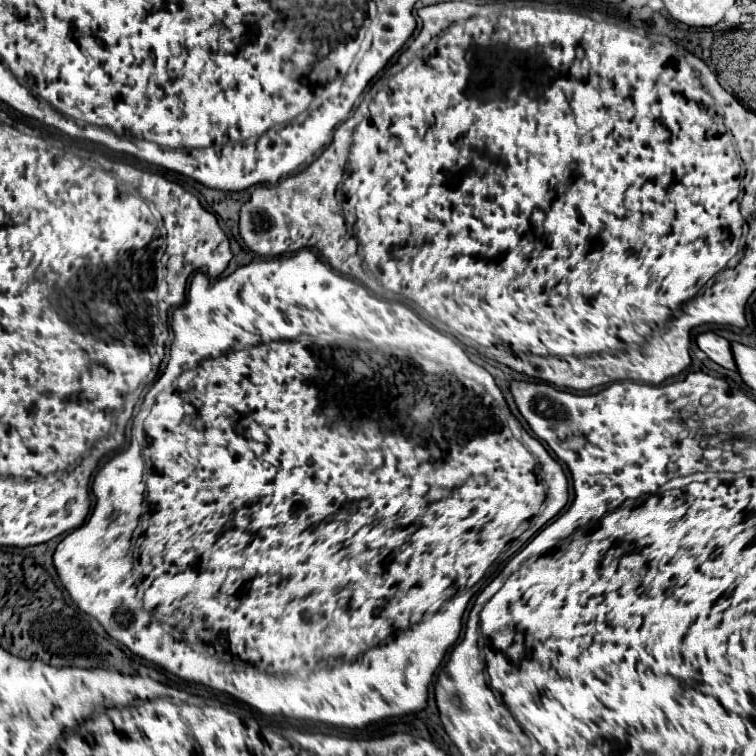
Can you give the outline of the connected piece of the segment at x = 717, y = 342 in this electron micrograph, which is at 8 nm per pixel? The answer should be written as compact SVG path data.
M704 332L696 338L696 344L698 348L710 358L714 360L716 364L720 364L722 368L728 368L728 370L736 370L736 362L734 362L734 356L732 356L732 350L730 350L730 342L714 332Z

